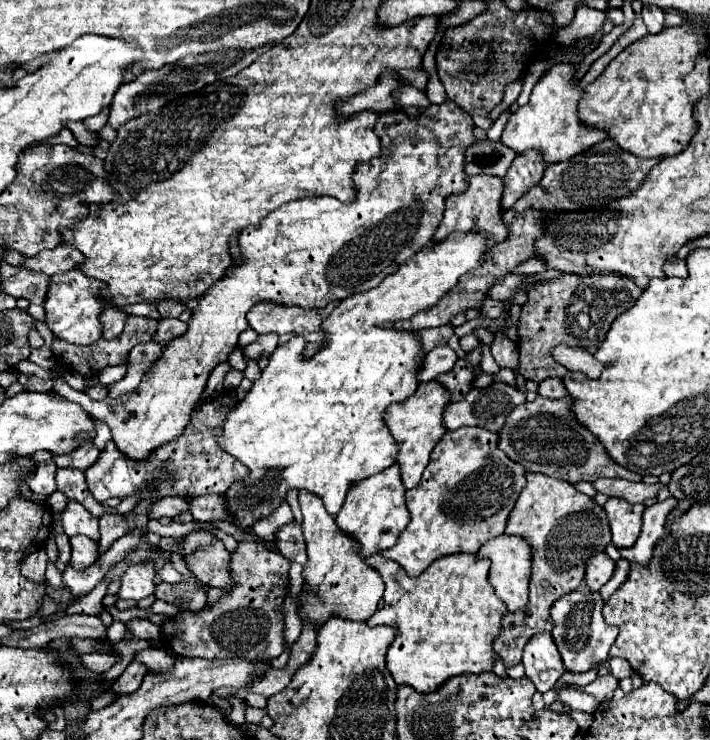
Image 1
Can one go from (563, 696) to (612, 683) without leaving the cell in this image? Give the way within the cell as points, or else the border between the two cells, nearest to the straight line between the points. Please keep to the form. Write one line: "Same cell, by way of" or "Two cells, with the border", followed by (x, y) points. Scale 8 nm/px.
Two cells, with the border (570, 687), (572, 689), (584, 691), (590, 694), (591, 696), (595, 696), (598, 702), (600, 702), (601, 704)

